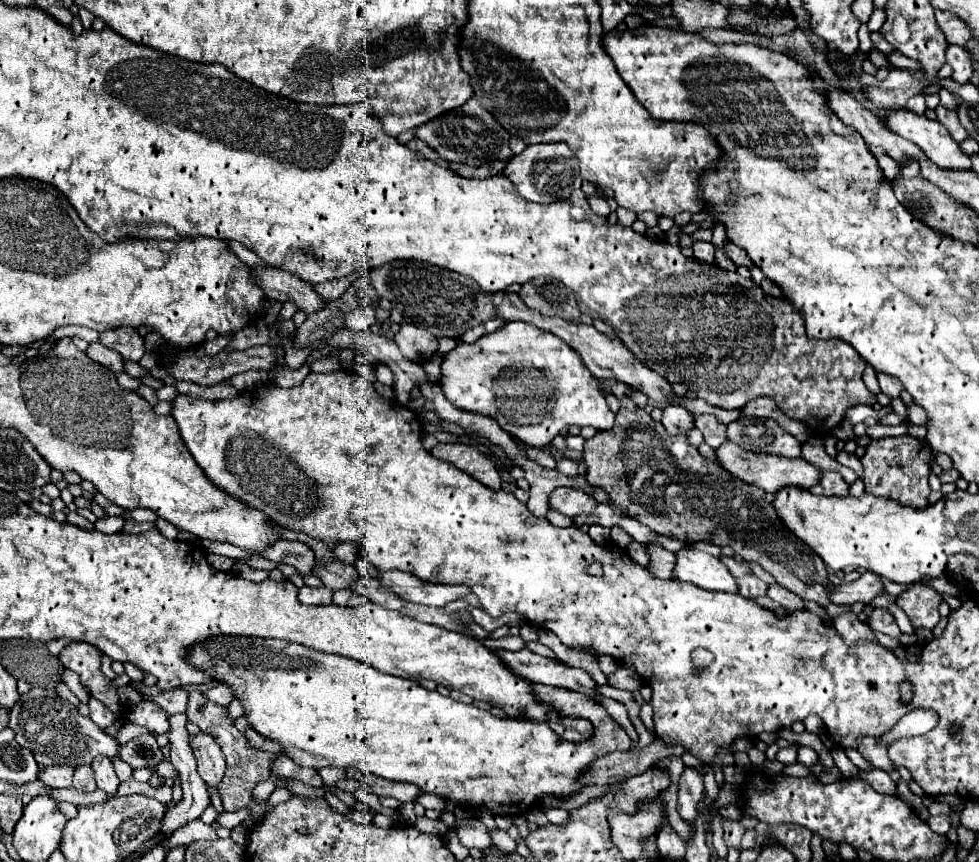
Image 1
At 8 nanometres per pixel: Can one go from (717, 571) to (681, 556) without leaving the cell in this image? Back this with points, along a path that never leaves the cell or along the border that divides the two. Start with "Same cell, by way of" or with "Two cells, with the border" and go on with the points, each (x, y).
Same cell, by way of (690, 565)

